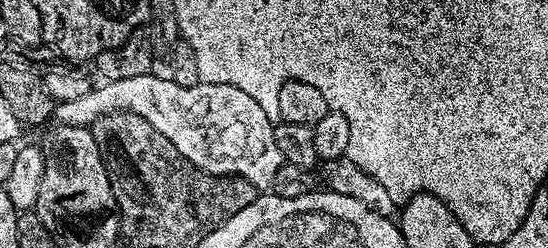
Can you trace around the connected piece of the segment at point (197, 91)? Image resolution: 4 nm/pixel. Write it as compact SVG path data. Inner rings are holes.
M157 73L110 79L100 85L102 87L90 86L89 91L83 93L83 97L75 97L75 101L57 103L56 122L92 128L101 115L130 111L163 133L183 158L200 171L246 179L259 189L268 188L279 165L285 162L283 153L279 153L279 145L275 145L274 120L259 109L259 101L243 93L243 89L235 89L235 85L198 81L184 87L173 77L160 79Z

